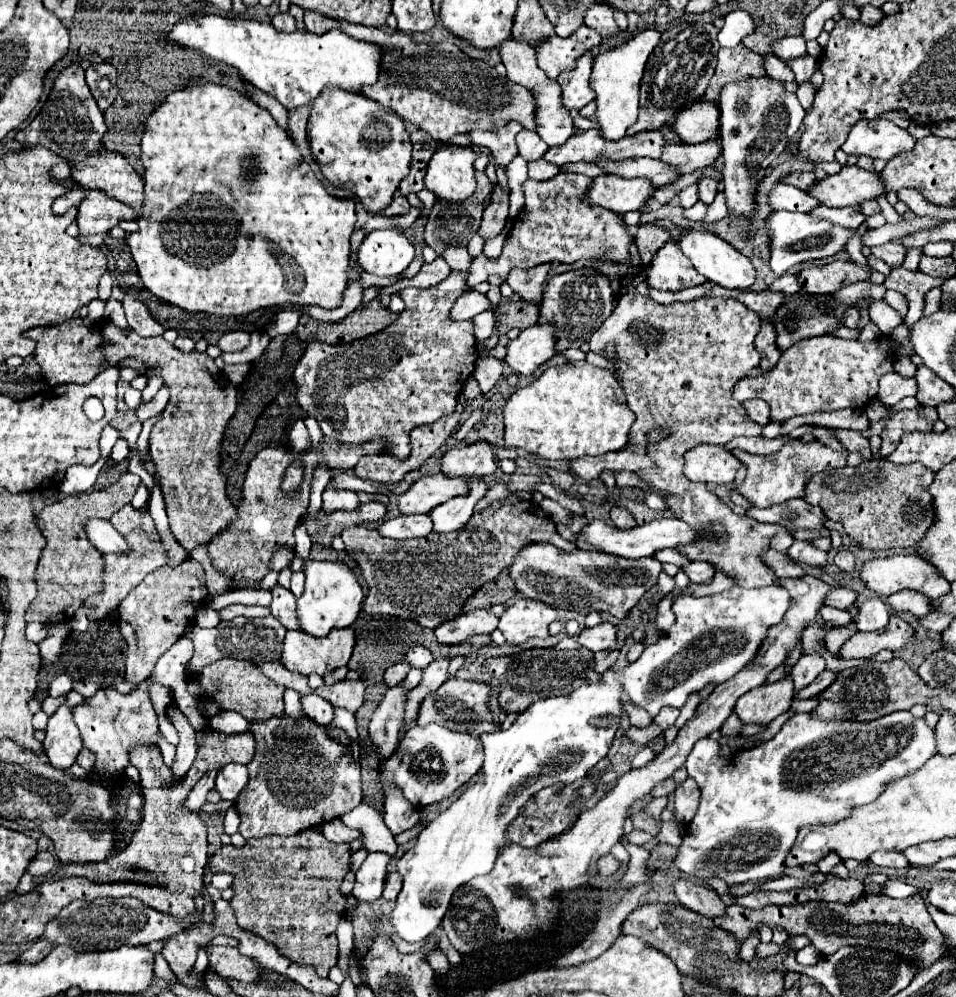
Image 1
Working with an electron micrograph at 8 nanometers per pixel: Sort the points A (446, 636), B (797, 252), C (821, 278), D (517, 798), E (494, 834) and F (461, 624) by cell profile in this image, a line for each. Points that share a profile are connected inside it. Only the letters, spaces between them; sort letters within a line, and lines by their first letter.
A F
B
C
D E

